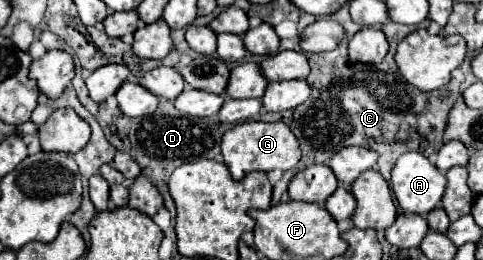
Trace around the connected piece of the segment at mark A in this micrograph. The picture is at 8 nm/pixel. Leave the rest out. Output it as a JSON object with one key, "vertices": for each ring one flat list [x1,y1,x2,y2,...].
{"vertices":[[407,152,393,166,391,188,403,212,427,216,427,212,441,206,445,174,421,152]]}

